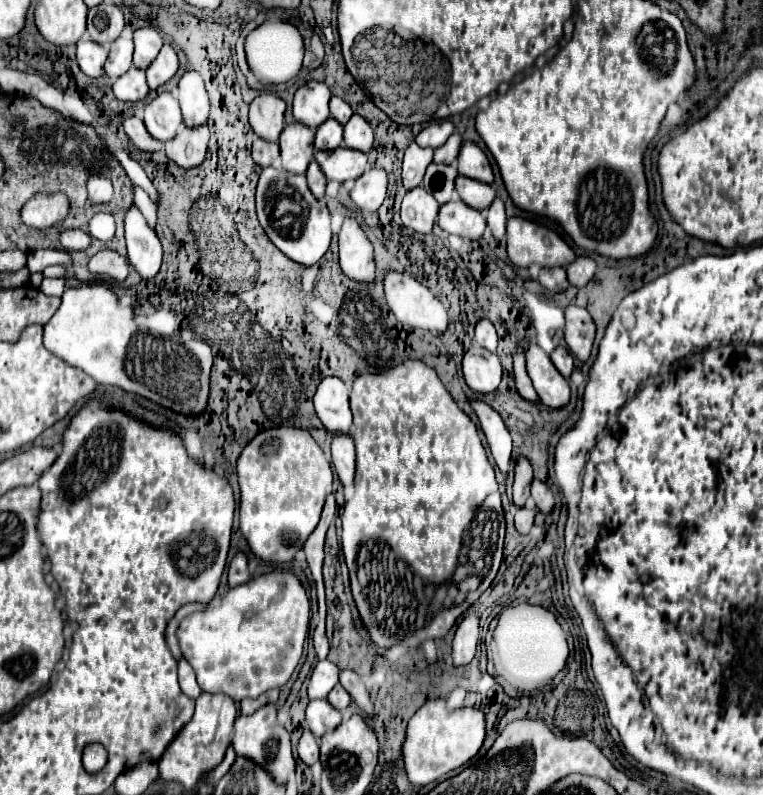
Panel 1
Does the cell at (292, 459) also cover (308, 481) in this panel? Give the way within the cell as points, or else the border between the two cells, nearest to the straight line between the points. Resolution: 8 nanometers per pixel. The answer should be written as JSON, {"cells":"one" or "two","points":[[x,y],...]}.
{"cells":"one","points":[[300,467]]}

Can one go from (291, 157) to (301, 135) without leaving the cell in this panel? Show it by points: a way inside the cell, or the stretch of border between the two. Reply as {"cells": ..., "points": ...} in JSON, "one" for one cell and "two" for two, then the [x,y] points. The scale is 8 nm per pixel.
{"cells":"one","points":[[295,144]]}

